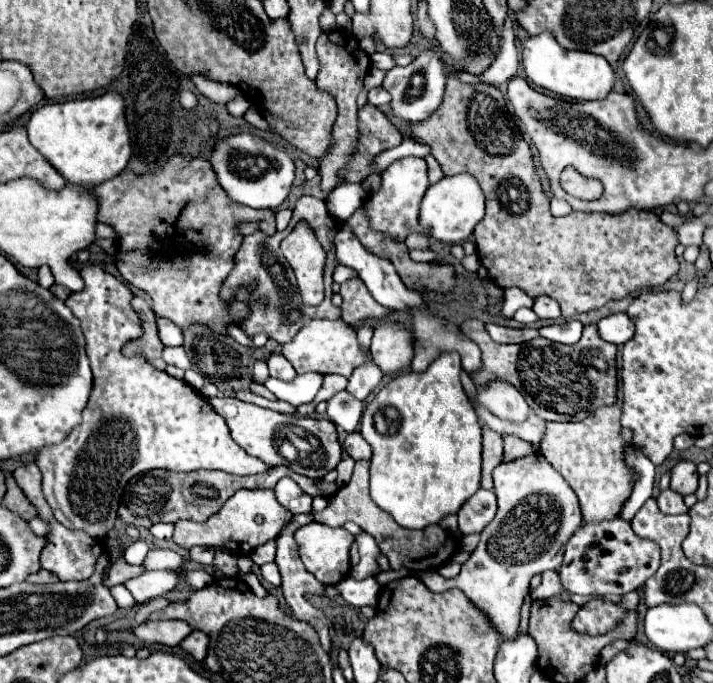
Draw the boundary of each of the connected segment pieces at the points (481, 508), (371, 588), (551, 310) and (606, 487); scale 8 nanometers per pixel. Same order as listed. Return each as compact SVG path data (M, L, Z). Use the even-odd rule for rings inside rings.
M480 488L464 506L458 510L458 526L462 534L480 534L496 514L496 494Z
M348 576L338 584L338 590L348 604L362 608L362 606L376 606L376 600L380 594L380 584L374 576L362 580L362 582L356 582Z
M536 296L532 310L536 312L538 318L560 318L560 306L554 298L550 296Z
M620 406L598 408L582 422L548 422L546 436L540 444L540 452L544 454L544 458L574 488L574 492L580 500L580 510L582 510L584 522L614 520L614 516L620 514L624 502L628 500L628 496L632 492L632 484L634 484L634 472L624 462L624 450L626 450L626 442L620 438Z

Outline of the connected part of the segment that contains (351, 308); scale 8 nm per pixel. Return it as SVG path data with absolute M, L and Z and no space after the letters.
M352 278L344 282L344 288L340 288L340 294L344 298L342 302L342 320L358 328L358 324L364 324L366 320L386 320L392 310L384 308L382 304L376 304L376 300L366 292L360 278Z

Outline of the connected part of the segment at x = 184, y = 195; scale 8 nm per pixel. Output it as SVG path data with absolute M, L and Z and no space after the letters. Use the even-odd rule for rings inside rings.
M172 156L170 162L162 168L162 172L158 174L134 174L130 170L120 172L120 176L96 186L90 190L94 194L94 198L98 200L98 220L106 222L110 226L116 228L118 232L118 270L122 274L122 278L126 282L130 282L132 286L144 290L150 298L152 298L152 308L156 312L156 316L164 316L168 320L172 320L176 326L180 328L188 328L192 322L204 322L208 324L214 332L224 334L224 326L238 318L244 318L248 314L248 292L238 292L236 300L226 306L218 292L220 292L220 284L224 282L224 278L230 274L232 264L234 264L234 254L240 248L242 242L242 234L236 232L236 224L238 222L246 222L246 220L254 220L260 224L260 230L264 230L266 234L274 234L276 232L276 224L274 224L274 212L272 210L252 210L244 204L232 204L232 200L228 200L228 194L220 188L220 184L216 184L216 174L212 172L212 166L208 160L204 158L192 158L192 156ZM158 240L162 244L162 248L150 248L150 242ZM172 254L180 254L188 268L186 270L178 270L172 262ZM150 264L158 264L158 270L146 270L146 266Z

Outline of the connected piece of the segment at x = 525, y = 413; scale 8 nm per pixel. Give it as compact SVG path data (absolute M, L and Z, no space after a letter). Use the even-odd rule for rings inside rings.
M500 380L490 384L486 390L478 390L476 400L492 414L508 422L526 422L530 416L530 408L524 396L514 386Z

